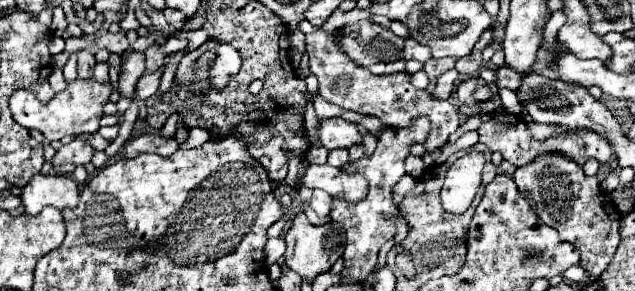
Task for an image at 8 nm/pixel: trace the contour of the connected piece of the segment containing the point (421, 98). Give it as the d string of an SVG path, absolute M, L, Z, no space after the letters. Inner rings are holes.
M314 32L306 36L306 50L310 56L310 70L318 76L320 82L320 96L340 108L354 110L360 114L372 114L378 116L382 122L386 122L390 128L410 128L414 120L428 118L432 128L422 142L426 152L432 152L448 142L448 136L456 132L460 126L458 110L448 102L434 98L426 90L418 90L410 82L408 72L396 72L388 76L374 76L370 72L364 72L362 66L348 60L348 56L334 44L334 32Z

